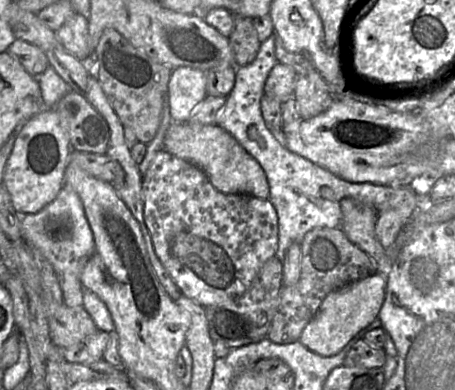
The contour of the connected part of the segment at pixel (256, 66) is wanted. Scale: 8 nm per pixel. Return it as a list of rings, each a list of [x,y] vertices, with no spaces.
[[[270,36],[264,41],[255,59],[248,65],[236,69],[235,84],[226,97],[222,110],[217,114],[215,124],[229,132],[238,143],[253,157],[263,168],[269,184],[269,200],[276,209],[278,216],[278,247],[275,256],[284,260],[291,244],[301,243],[305,234],[316,227],[336,228],[342,223],[341,201],[345,198],[354,198],[373,207],[378,212],[388,210],[388,201],[394,194],[390,186],[372,183],[353,183],[338,177],[332,172],[314,164],[306,158],[289,151],[283,141],[276,138],[267,127],[261,113],[261,98],[264,95],[264,86],[272,68],[278,63],[275,55],[275,37]]]

